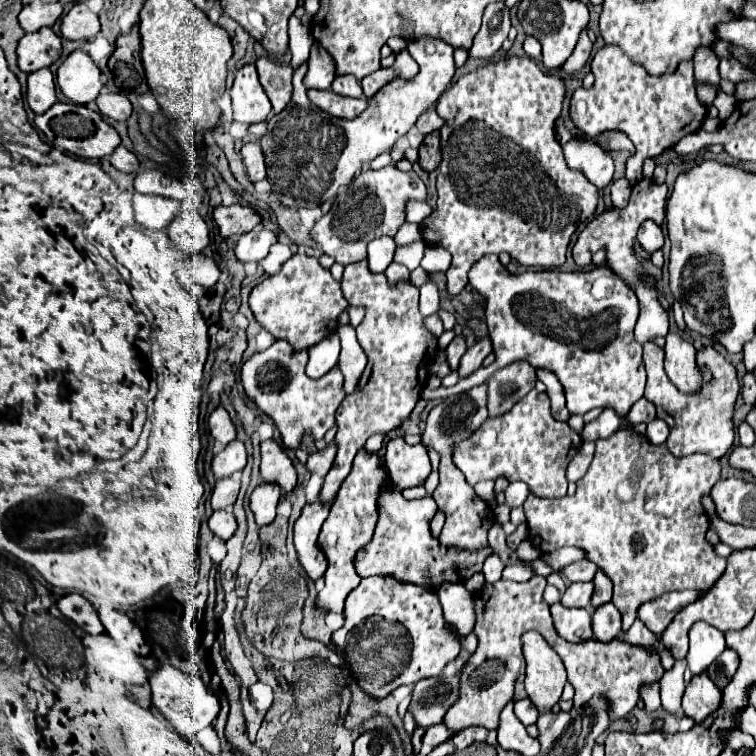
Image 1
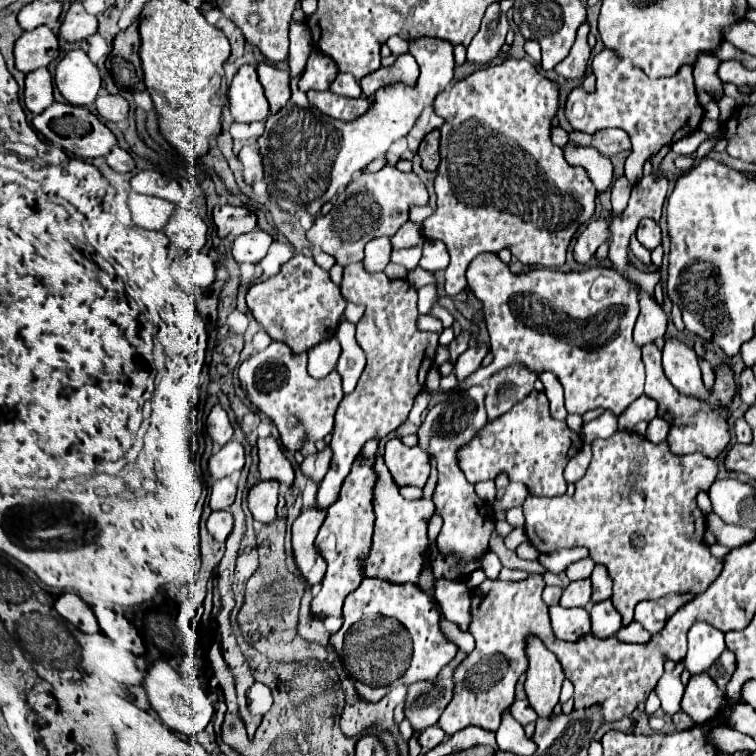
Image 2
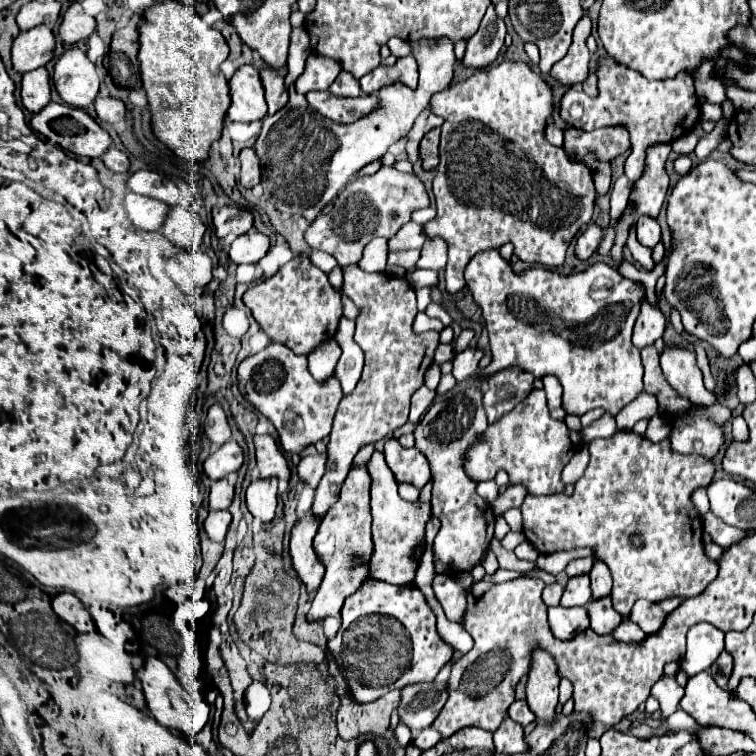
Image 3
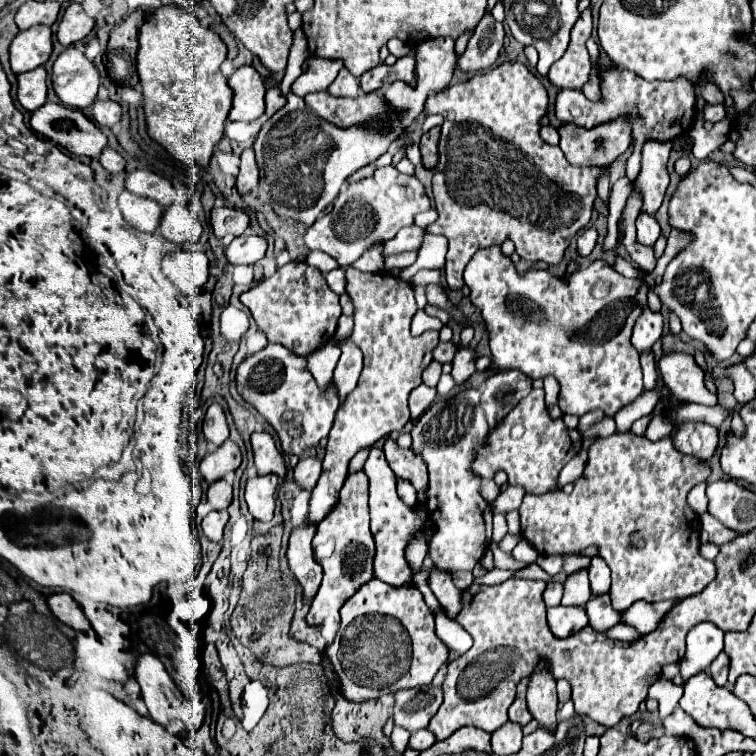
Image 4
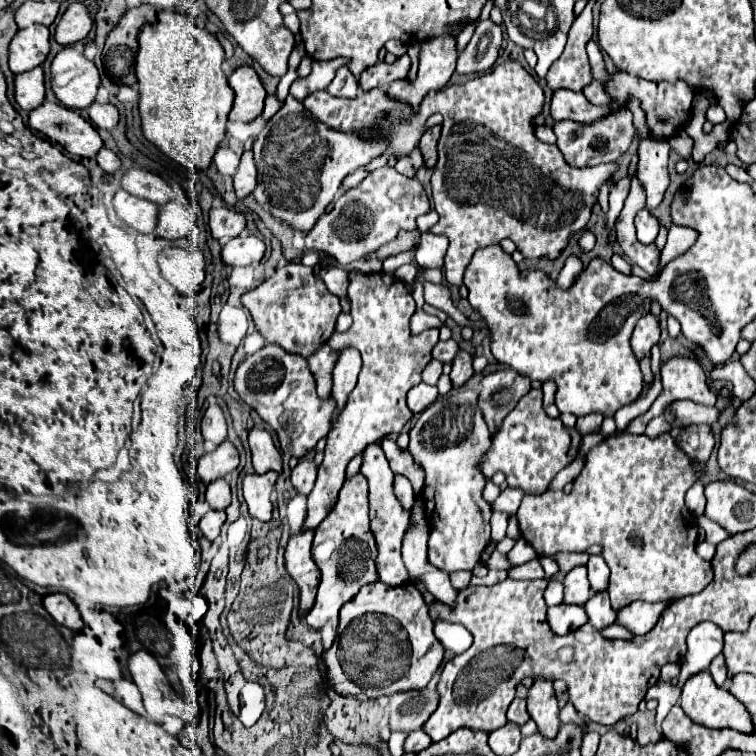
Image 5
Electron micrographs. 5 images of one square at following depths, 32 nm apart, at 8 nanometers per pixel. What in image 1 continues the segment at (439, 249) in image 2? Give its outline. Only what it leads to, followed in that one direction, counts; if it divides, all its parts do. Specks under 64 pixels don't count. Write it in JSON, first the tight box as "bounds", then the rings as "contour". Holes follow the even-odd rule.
{"bounds":[420,244,450,274],"contour":[[[428,244],[426,250],[424,250],[424,258],[420,262],[420,266],[426,272],[434,274],[434,272],[446,272],[448,266],[450,266],[450,254],[442,248],[442,244]]]}

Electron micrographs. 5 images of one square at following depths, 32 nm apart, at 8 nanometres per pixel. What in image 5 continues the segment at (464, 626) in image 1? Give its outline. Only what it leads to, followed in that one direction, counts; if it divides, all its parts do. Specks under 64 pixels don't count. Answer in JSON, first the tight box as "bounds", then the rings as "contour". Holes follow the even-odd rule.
{"bounds":[402,500,456,604],"contour":[[[418,500],[410,512],[412,518],[402,542],[402,560],[408,576],[414,584],[422,584],[434,598],[444,600],[444,604],[452,604],[456,590],[450,586],[448,572],[432,566],[428,560],[428,522],[424,518],[424,510],[418,508]]]}

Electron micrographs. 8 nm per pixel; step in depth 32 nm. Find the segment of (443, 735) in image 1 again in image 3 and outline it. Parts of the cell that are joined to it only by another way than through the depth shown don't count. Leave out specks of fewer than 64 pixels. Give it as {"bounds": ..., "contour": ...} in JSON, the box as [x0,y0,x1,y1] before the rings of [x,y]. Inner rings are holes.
{"bounds":[412,728,440,750],"contour":[[[424,728],[420,730],[414,738],[412,738],[412,744],[420,750],[428,750],[432,748],[436,742],[440,742],[440,736],[436,736],[436,730],[434,728]]]}

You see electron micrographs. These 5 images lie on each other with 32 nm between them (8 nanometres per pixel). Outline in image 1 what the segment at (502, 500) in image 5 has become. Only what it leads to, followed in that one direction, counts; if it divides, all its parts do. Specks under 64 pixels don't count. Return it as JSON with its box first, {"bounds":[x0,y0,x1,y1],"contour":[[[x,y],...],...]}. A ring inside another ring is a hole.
{"bounds":[504,482,530,508],"contour":[[[512,482],[512,484],[504,490],[504,498],[506,498],[504,504],[506,504],[508,508],[522,506],[528,494],[530,494],[530,492],[528,492],[528,486],[526,486],[524,482]]]}

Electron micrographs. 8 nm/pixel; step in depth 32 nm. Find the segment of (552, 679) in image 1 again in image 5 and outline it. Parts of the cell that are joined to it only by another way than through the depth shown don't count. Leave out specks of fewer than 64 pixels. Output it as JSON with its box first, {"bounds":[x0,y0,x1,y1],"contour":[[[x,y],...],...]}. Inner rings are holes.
{"bounds":[528,680,560,738],"contour":[[[534,680],[534,686],[528,690],[528,714],[536,722],[538,732],[546,738],[556,738],[560,730],[560,720],[558,720],[558,704],[554,696],[552,682]]]}

